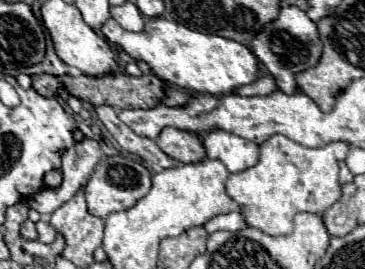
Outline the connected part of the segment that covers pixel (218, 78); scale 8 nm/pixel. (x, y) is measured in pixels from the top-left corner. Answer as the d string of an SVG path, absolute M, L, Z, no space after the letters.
M162 16L146 18L142 32L128 32L116 20L110 18L102 26L102 34L134 60L144 60L152 68L152 72L164 82L184 90L208 92L216 96L228 94L238 86L252 84L258 78L258 60L244 44L190 30Z

